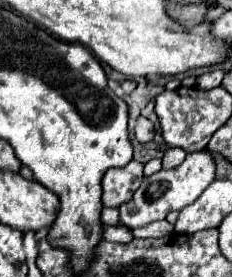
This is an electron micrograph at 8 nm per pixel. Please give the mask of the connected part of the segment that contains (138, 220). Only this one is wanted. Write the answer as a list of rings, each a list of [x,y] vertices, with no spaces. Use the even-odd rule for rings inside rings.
[[[208,150],[190,152],[180,166],[176,166],[172,170],[160,170],[160,172],[144,178],[144,182],[136,190],[134,198],[130,202],[118,206],[120,222],[130,228],[140,228],[140,226],[146,226],[154,220],[164,220],[168,212],[182,210],[184,206],[196,202],[200,198],[200,194],[208,188],[208,184],[214,182],[214,178],[216,178],[214,156]]]

